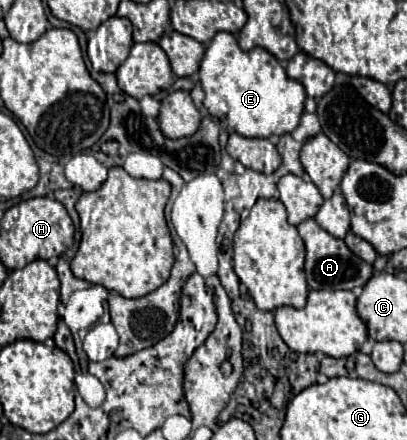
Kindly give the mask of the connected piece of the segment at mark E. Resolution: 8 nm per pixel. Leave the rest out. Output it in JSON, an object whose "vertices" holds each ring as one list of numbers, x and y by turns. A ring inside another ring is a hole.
{"vertices":[[217,32,213,36,201,60,199,76,205,92,203,106,211,116,217,116,229,130,241,136,269,138,271,134,289,134,301,120,307,98,305,88,293,82,279,60,265,48,243,52,231,32]]}

